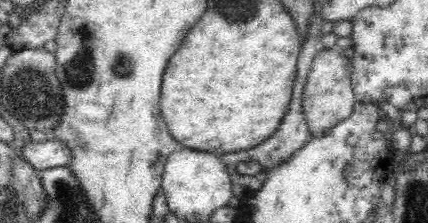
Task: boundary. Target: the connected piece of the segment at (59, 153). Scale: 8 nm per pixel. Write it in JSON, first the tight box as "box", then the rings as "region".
{"box":[24,138,72,171],"region":[[[47,138],[46,142],[37,144],[32,140],[24,146],[24,159],[37,171],[67,166],[72,160],[72,151],[67,142],[56,138]]]}

